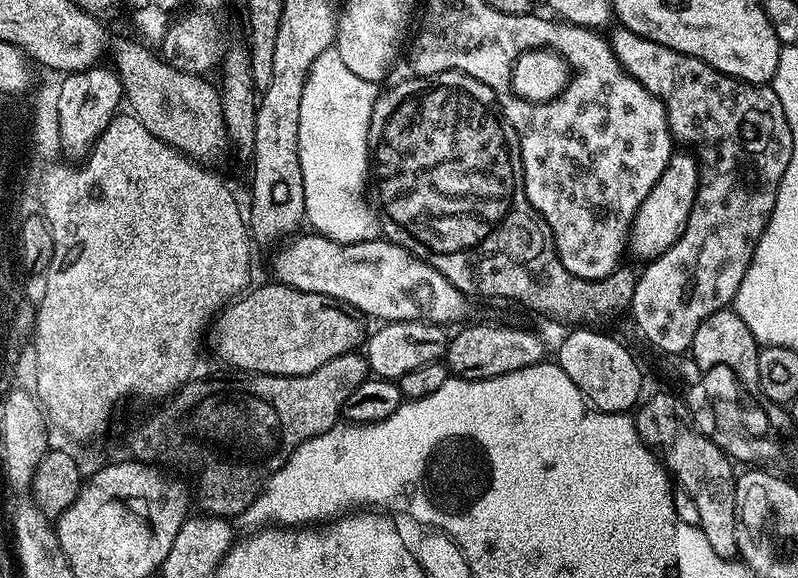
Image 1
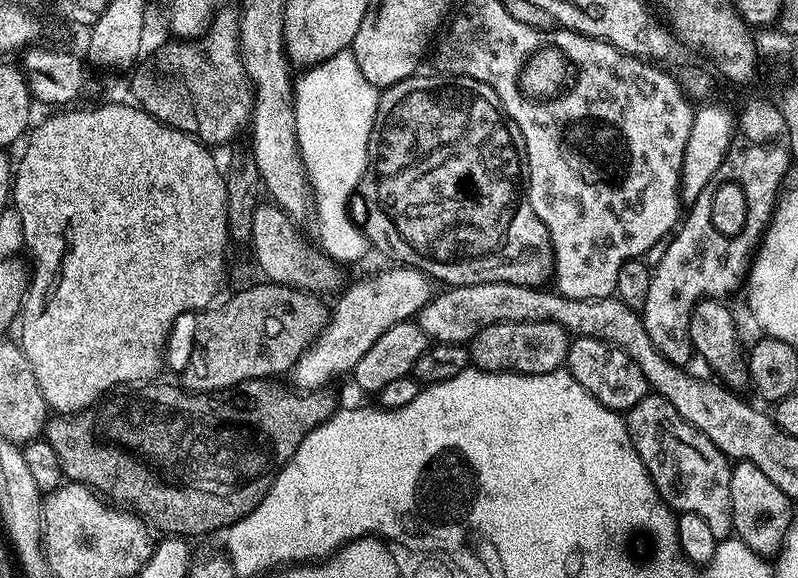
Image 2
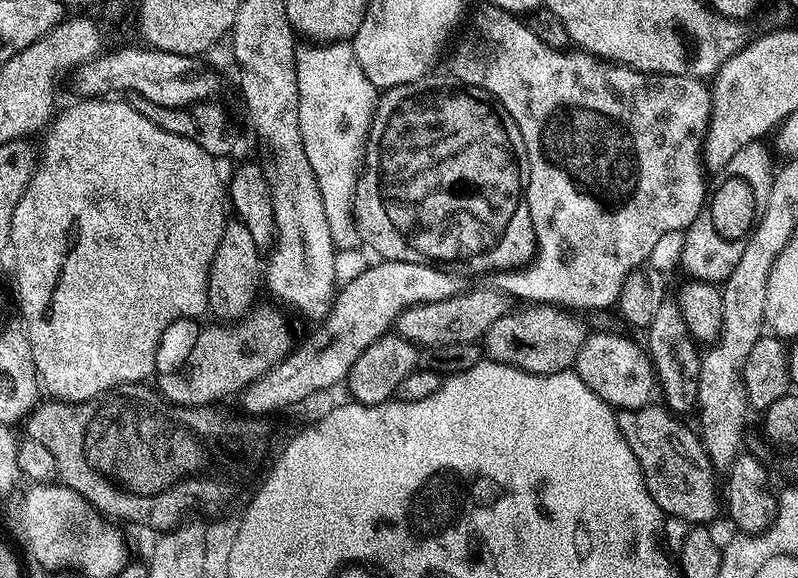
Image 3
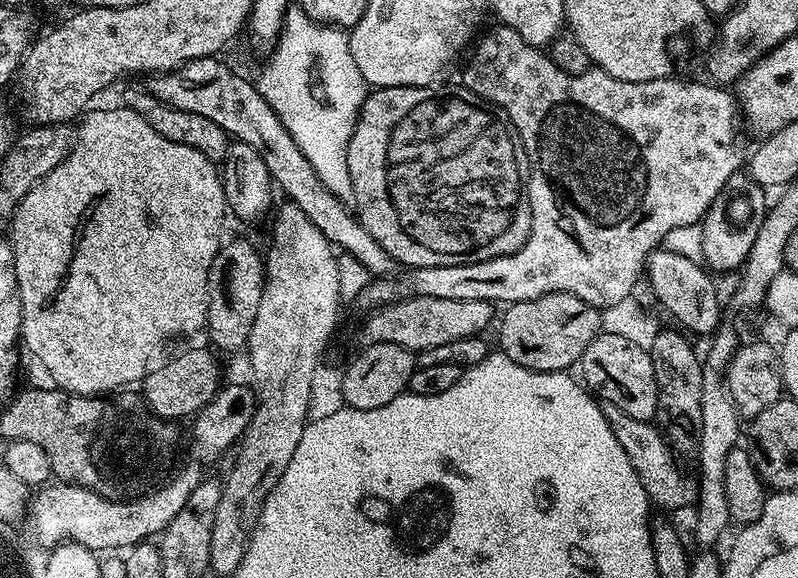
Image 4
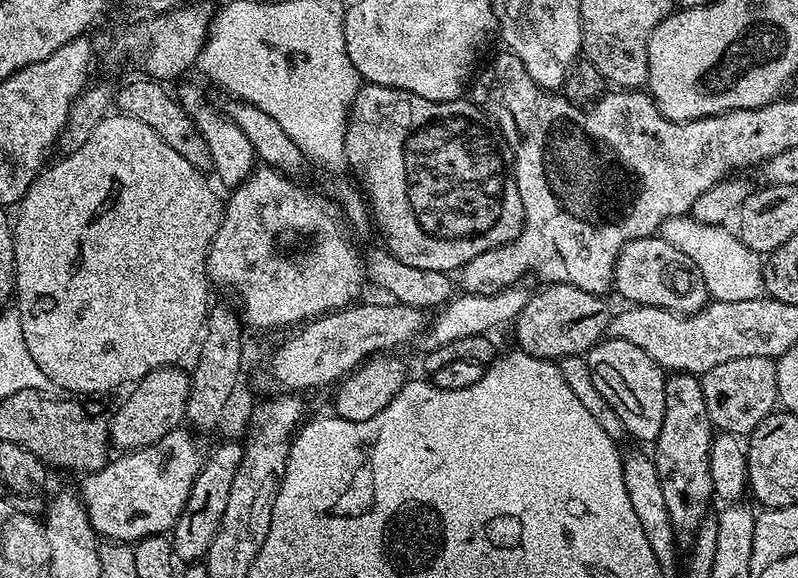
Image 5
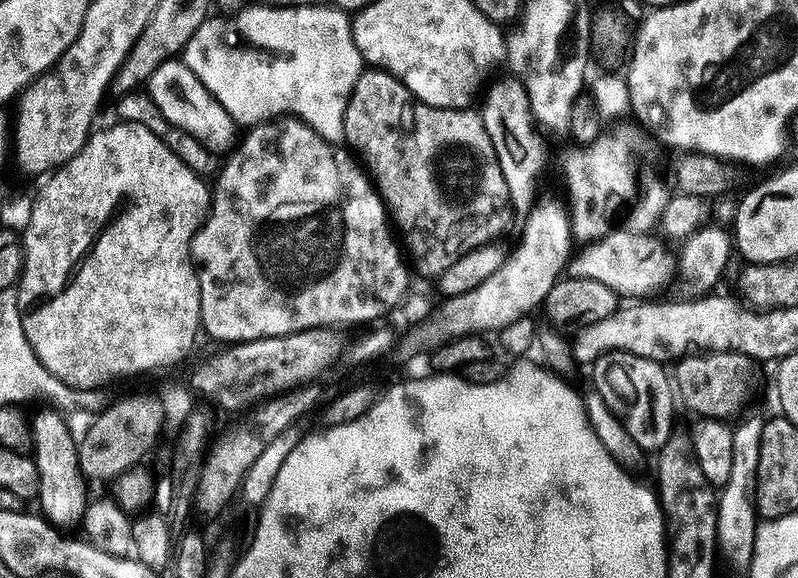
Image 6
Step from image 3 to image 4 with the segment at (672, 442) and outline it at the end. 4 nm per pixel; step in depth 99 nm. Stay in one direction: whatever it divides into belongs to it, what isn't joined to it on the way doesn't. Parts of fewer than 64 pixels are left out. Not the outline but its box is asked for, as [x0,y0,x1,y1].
[601,403,697,509]

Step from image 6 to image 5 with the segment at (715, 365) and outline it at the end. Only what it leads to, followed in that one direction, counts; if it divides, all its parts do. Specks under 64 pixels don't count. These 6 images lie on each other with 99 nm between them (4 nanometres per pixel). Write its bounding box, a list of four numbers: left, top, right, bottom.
[700,356,780,437]

